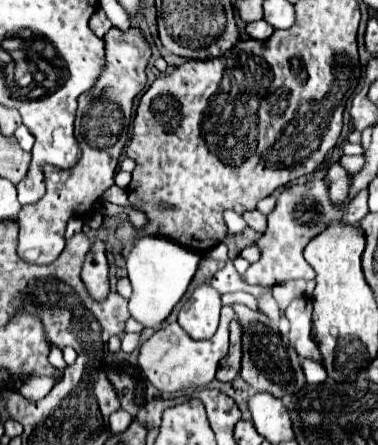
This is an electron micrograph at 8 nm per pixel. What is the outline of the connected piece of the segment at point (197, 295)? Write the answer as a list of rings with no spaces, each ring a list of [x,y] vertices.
[[[201,284],[193,290],[187,310],[179,312],[179,324],[193,340],[211,338],[219,326],[221,294],[209,284]]]

